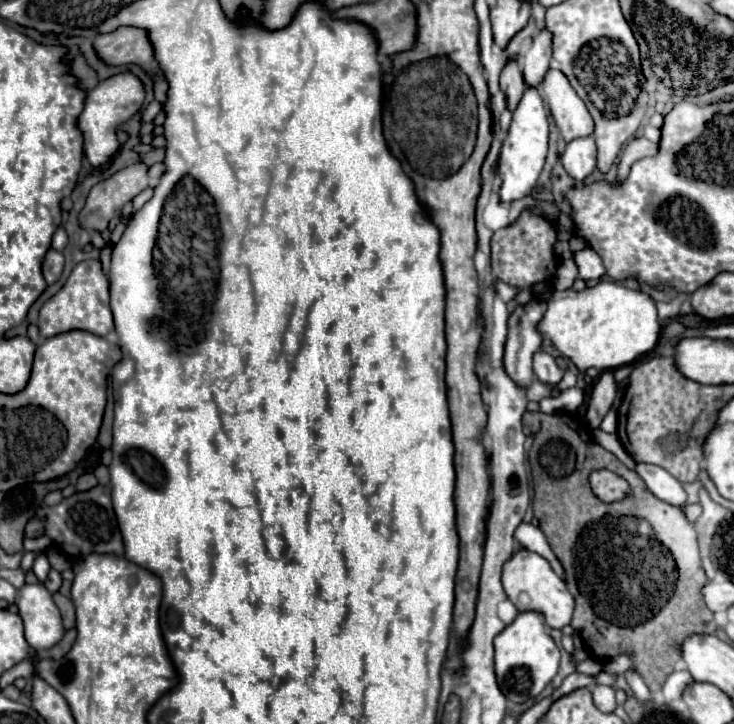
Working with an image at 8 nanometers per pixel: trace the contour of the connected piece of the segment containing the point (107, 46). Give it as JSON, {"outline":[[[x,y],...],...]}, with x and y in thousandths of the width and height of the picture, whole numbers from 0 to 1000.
{"outline":[[[159,37],[151,46],[138,46],[129,51],[129,68],[135,79],[149,90],[189,87],[200,101],[208,101],[211,70],[198,40]]]}

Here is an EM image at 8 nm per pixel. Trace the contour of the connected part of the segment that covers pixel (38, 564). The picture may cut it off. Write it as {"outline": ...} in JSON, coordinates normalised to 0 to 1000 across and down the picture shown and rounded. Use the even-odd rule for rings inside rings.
{"outline":[[[53,764],[50,767],[50,772],[48,772],[48,778],[45,778],[45,789],[48,789],[48,794],[50,794],[50,800],[59,805],[61,800],[64,800],[64,791],[67,791],[67,775],[64,775],[64,769],[59,767],[59,764]]]}

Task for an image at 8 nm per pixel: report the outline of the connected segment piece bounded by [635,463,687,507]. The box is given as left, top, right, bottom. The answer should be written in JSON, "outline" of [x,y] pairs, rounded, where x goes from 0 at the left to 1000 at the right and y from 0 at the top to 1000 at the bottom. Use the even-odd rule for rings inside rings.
{"outline":[[[868,640],[865,651],[879,664],[881,675],[892,686],[898,686],[906,695],[931,700],[931,695],[936,689],[931,670],[922,662],[917,662],[917,656],[911,656],[903,645],[895,645],[895,642],[887,642],[887,640]]]}

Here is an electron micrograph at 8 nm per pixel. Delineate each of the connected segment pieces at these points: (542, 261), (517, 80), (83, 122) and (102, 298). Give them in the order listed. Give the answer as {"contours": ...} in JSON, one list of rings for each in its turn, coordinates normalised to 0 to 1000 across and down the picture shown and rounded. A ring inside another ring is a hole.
{"contours":[[[[715,291],[702,311],[674,319],[669,330],[672,383],[710,399],[734,388],[748,388],[748,383],[753,383],[759,374],[759,355],[753,352],[756,330],[756,314],[743,300],[723,297],[721,291]]],[[[696,81],[685,98],[683,98],[683,123],[685,128],[691,131],[691,140],[693,140],[693,148],[702,151],[713,126],[715,126],[715,109],[710,104],[710,93],[707,93],[707,84]]],[[[178,98],[159,101],[149,109],[140,109],[132,115],[129,123],[121,126],[116,137],[116,151],[105,162],[105,178],[113,186],[113,209],[116,220],[121,222],[124,231],[138,231],[143,228],[159,209],[162,209],[162,192],[159,192],[159,175],[170,167],[176,167],[198,140],[198,120],[187,104]]],[[[110,360],[94,380],[91,391],[78,407],[72,407],[53,430],[53,457],[59,465],[72,465],[89,457],[116,454],[135,465],[146,465],[154,457],[154,438],[149,430],[149,388],[138,372],[138,360]]]]}

